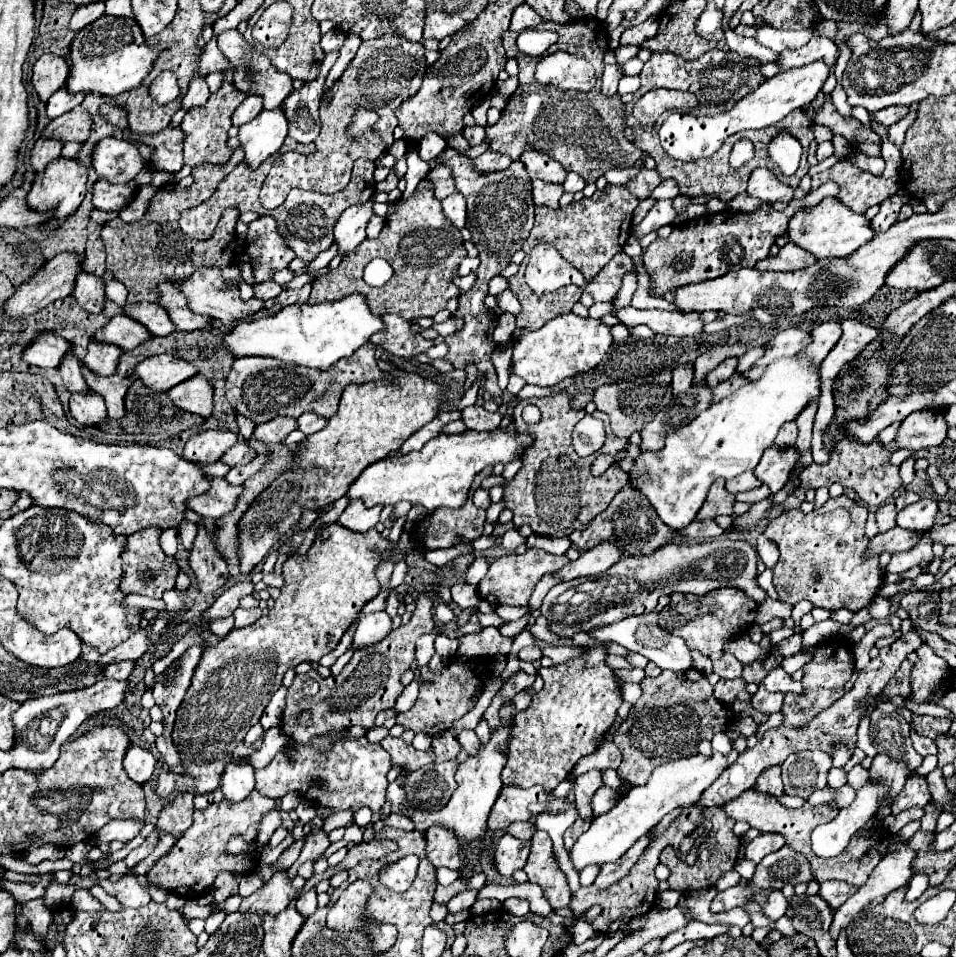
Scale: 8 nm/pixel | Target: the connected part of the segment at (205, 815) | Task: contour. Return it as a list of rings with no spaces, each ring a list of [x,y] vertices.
[[[251,791],[249,797],[245,797],[239,803],[231,803],[227,799],[213,803],[203,810],[195,810],[193,814],[193,825],[177,839],[173,849],[161,857],[147,873],[147,877],[161,885],[167,887],[169,891],[181,895],[181,897],[195,897],[205,893],[215,877],[221,871],[231,871],[231,873],[251,873],[255,869],[255,861],[247,859],[245,855],[225,855],[225,841],[229,841],[231,835],[243,835],[245,841],[253,843],[257,829],[259,829],[259,819],[265,811],[271,811],[275,807],[275,801],[269,797],[263,797],[257,791]]]

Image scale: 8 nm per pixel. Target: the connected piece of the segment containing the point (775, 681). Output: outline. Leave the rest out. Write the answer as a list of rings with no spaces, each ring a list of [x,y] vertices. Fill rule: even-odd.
[[[781,667],[771,669],[769,675],[763,679],[763,685],[765,685],[767,691],[781,691],[781,693],[789,693],[789,691],[801,693],[803,691],[801,683],[799,681],[793,681],[791,675],[787,675]]]

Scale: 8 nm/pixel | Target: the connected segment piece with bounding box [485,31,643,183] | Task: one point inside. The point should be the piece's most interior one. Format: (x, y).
(583, 131)

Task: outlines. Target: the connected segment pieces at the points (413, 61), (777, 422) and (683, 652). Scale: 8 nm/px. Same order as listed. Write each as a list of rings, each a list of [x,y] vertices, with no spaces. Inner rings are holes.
[[[385,35],[375,41],[363,41],[355,59],[349,63],[341,79],[337,79],[337,83],[329,89],[327,99],[321,99],[321,133],[315,141],[315,153],[281,153],[261,187],[261,205],[267,209],[281,205],[293,187],[319,193],[337,193],[347,187],[351,167],[359,157],[375,161],[379,155],[383,155],[393,143],[393,129],[397,127],[397,117],[393,115],[393,109],[399,107],[403,99],[415,95],[415,91],[421,87],[421,79],[427,69],[423,55],[423,43],[405,41],[397,35]],[[355,105],[373,109],[375,113],[379,113],[379,121],[365,135],[349,139],[345,135],[345,129],[351,121],[351,109]]]
[[[787,357],[773,361],[761,379],[747,383],[699,413],[689,425],[675,429],[661,451],[643,451],[633,461],[627,481],[649,499],[665,525],[675,531],[683,529],[695,519],[711,483],[717,477],[731,479],[755,469],[763,451],[773,445],[779,427],[793,421],[817,395],[821,395],[819,371],[809,359]]]
[[[643,613],[643,615],[633,615],[627,617],[623,621],[617,621],[613,625],[607,627],[599,627],[595,631],[591,631],[591,635],[597,641],[615,641],[619,645],[623,645],[629,651],[637,651],[641,655],[645,655],[649,661],[653,661],[657,667],[661,669],[673,669],[673,671],[685,671],[691,669],[693,659],[691,659],[691,651],[685,645],[685,641],[681,637],[669,635],[667,631],[657,627],[657,613]]]

